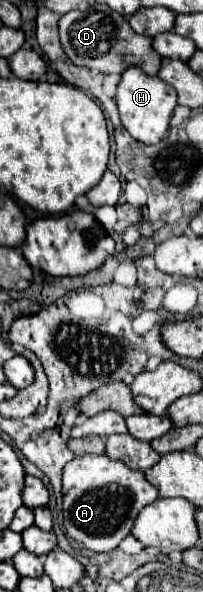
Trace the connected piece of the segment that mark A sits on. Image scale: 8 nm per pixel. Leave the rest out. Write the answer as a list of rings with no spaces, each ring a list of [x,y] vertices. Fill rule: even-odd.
[[[81,455],[63,467],[63,525],[71,539],[85,543],[95,553],[113,551],[129,533],[139,511],[159,497],[157,489],[141,471],[131,471],[125,463],[113,461],[107,455]]]

